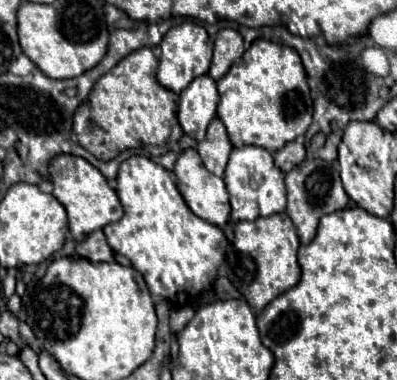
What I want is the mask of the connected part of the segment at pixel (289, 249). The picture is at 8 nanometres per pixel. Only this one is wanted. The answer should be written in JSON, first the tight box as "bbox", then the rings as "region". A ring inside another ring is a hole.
{"bbox":[231,212,301,310],"region":[[[285,212],[257,218],[253,222],[237,222],[233,248],[239,254],[239,270],[231,276],[233,284],[255,310],[263,310],[273,298],[293,288],[301,278],[301,268],[297,264],[299,238],[291,218]]]}

